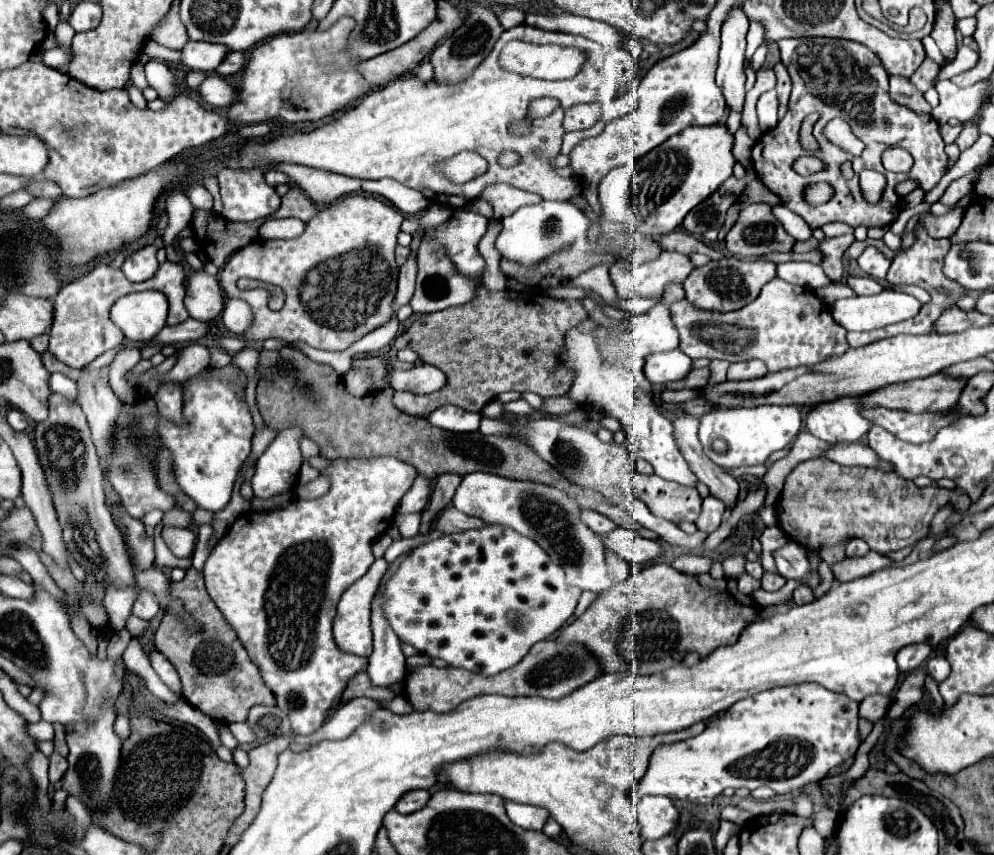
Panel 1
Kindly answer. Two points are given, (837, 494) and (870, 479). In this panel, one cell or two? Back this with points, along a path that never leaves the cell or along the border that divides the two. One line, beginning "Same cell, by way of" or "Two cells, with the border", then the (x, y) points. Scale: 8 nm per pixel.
Same cell, by way of (855, 491)

